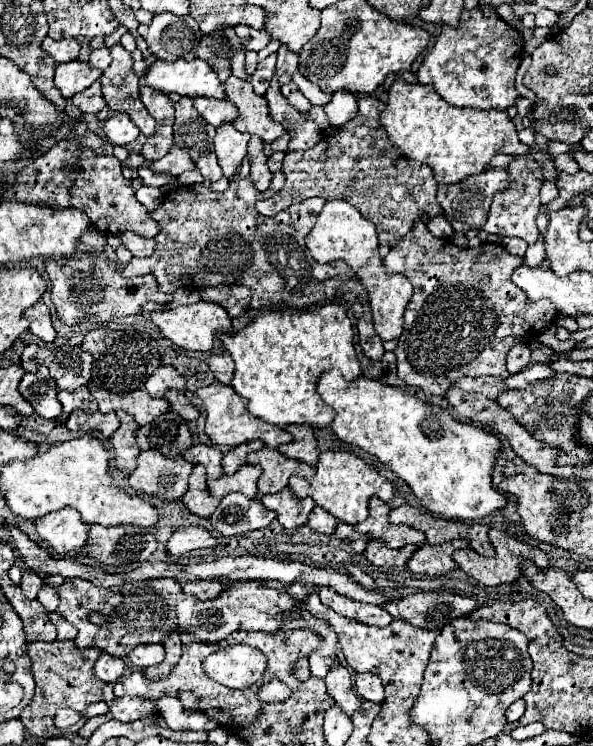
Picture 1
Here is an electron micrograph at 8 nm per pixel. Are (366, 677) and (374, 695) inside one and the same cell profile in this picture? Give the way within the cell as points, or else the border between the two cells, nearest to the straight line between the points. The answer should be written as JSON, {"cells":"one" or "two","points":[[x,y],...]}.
{"cells":"one","points":[[370,695]]}

